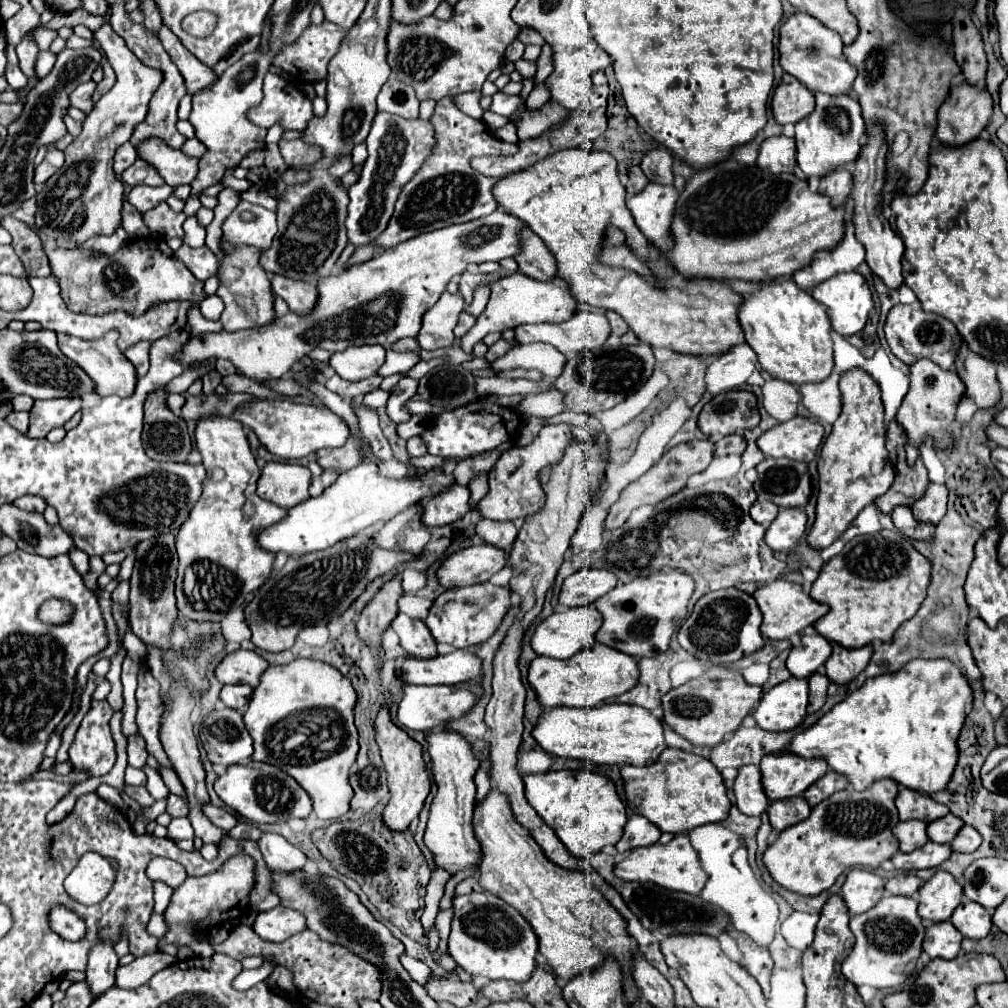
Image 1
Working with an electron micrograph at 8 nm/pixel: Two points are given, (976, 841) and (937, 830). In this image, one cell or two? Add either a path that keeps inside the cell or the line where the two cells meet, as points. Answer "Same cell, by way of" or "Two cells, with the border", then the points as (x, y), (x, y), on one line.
Two cells, with the border (951, 844), (951, 842), (958, 836), (958, 833), (962, 830), (962, 827), (965, 827), (967, 824)

